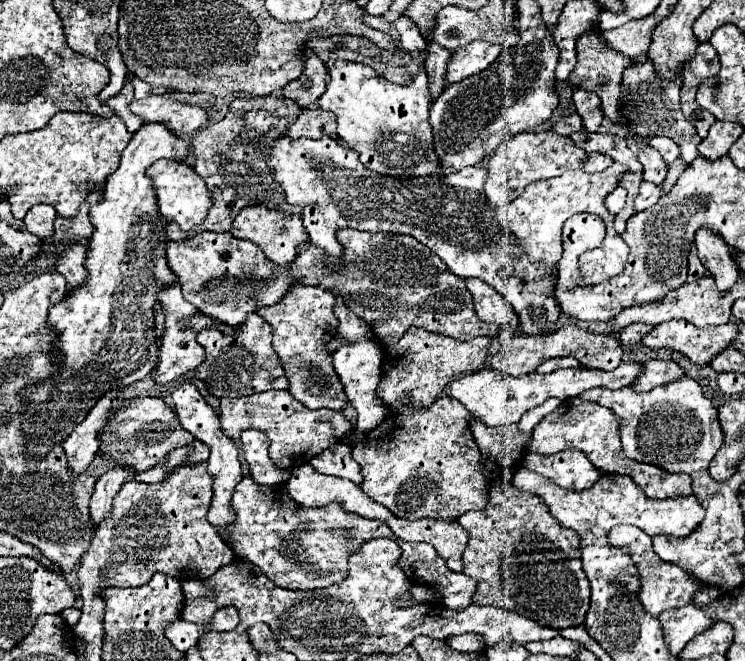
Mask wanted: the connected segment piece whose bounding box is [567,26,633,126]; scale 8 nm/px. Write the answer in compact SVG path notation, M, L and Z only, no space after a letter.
M597 26L583 32L583 36L577 38L577 66L569 74L567 82L573 88L583 88L587 92L597 94L601 98L603 114L611 122L623 126L623 118L619 118L619 100L623 98L623 70L627 66L631 66L633 60L623 58L623 54L615 54L615 50L607 50L607 46L603 46L603 42L599 42L599 38L603 38L603 32Z

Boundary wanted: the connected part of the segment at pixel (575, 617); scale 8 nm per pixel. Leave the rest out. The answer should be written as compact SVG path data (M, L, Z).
M511 482L491 484L489 506L481 512L467 512L457 522L469 532L463 572L477 580L475 604L519 612L559 630L585 622L589 582L581 568L579 536L575 530L559 526L537 494L521 492Z

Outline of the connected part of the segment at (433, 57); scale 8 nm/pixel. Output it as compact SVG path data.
M429 42L429 56L425 62L427 78L429 78L429 94L431 100L437 100L445 88L445 74L447 74L447 58L451 56L449 50L441 48L435 42Z

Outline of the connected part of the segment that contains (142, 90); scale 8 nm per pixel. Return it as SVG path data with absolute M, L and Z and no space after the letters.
M131 76L131 80L127 80L127 82L131 82L131 86L134 88L134 98L136 100L140 100L143 97L143 94L163 94L163 92L172 92L170 88L157 87L153 88L149 86L143 80L139 80L137 76Z

